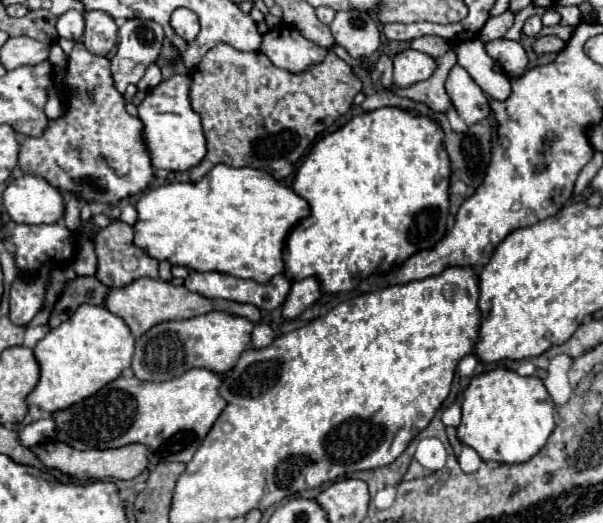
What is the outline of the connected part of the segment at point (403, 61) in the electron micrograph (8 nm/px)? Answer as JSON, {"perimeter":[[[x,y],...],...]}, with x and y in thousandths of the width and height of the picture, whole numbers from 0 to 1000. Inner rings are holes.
{"perimeter":[[[667,96],[653,107],[653,164],[677,168],[690,157],[710,153],[726,130],[723,115],[690,96]]]}

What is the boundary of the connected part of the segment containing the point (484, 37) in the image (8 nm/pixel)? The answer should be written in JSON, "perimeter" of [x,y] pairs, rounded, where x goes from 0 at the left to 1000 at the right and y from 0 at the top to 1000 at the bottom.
{"perimeter":[[[842,19],[842,23],[836,23],[836,27],[829,27],[829,31],[813,34],[813,38],[803,46],[803,54],[796,57],[793,73],[796,73],[803,84],[806,84],[806,80],[816,80],[816,76],[826,76],[826,73],[836,69],[836,61],[839,61],[849,46],[852,46],[852,27],[846,27],[846,19]]]}

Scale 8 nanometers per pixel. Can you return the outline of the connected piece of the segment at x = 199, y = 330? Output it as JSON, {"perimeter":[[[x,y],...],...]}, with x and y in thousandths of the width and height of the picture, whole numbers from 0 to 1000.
{"perimeter":[[[348,597],[295,616],[265,616],[226,650],[219,711],[239,730],[285,727],[318,704],[342,704],[371,719],[395,692],[395,677],[408,669],[418,627],[421,620],[415,612],[375,597]]]}

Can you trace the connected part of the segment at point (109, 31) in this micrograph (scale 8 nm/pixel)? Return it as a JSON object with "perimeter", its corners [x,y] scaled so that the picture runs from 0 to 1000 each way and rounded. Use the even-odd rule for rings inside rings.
{"perimeter":[[[139,23],[143,57],[136,69],[139,88],[163,107],[176,107],[196,76],[196,46],[176,23]]]}

